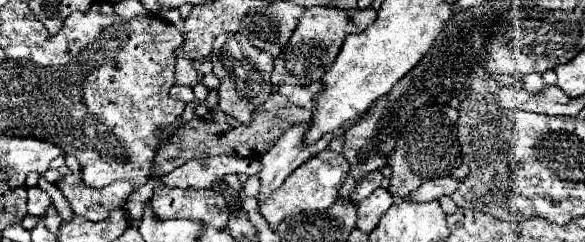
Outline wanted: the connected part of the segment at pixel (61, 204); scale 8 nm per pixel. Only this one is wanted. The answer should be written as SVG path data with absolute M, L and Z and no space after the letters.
M40 176L38 186L50 195L51 200L62 219L66 221L71 220L74 213L61 191L57 189L55 185L46 181L43 176Z

